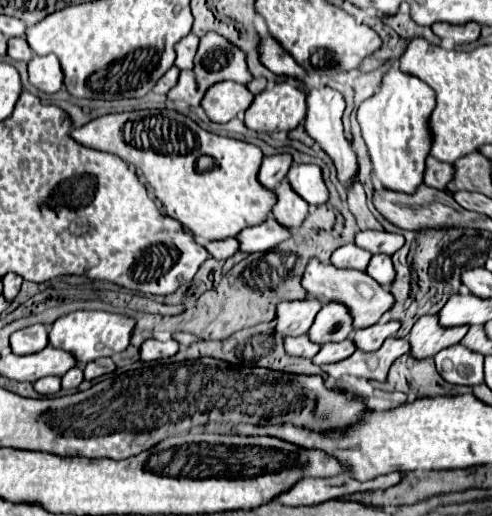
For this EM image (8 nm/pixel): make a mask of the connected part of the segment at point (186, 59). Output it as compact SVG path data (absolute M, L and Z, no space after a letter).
M193 33L187 35L185 39L181 39L181 41L177 43L177 47L175 47L175 51L177 51L175 65L177 65L179 69L191 69L193 59L195 59L195 49L197 49L197 45L199 45L199 37L195 37Z

